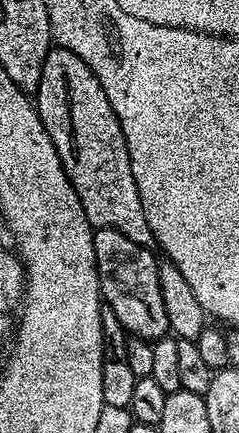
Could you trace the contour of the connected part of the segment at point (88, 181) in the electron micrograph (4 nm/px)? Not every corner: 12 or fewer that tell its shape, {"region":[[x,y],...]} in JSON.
{"region":[[52,46],[34,94],[90,226],[151,247],[123,129]]}

